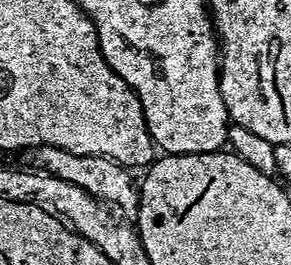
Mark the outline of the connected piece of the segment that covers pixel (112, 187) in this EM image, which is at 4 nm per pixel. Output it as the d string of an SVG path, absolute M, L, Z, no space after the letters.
M54 145L27 148L26 155L27 166L31 170L39 171L42 175L53 175L62 181L70 181L78 185L78 189L86 189L86 193L90 193L95 199L111 205L117 212L135 212L139 208L140 193L137 180L132 180L133 172L106 155L79 155Z

